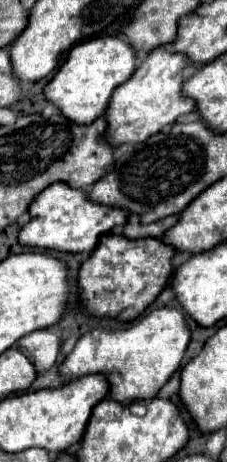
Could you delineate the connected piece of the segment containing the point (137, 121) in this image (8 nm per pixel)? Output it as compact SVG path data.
M154 48L148 54L148 58L138 66L134 76L110 98L106 120L110 124L110 140L114 140L114 144L144 142L152 134L160 132L164 126L174 124L182 114L196 110L196 102L182 92L182 70L188 66L188 62L190 60L186 54L166 52L164 48Z

